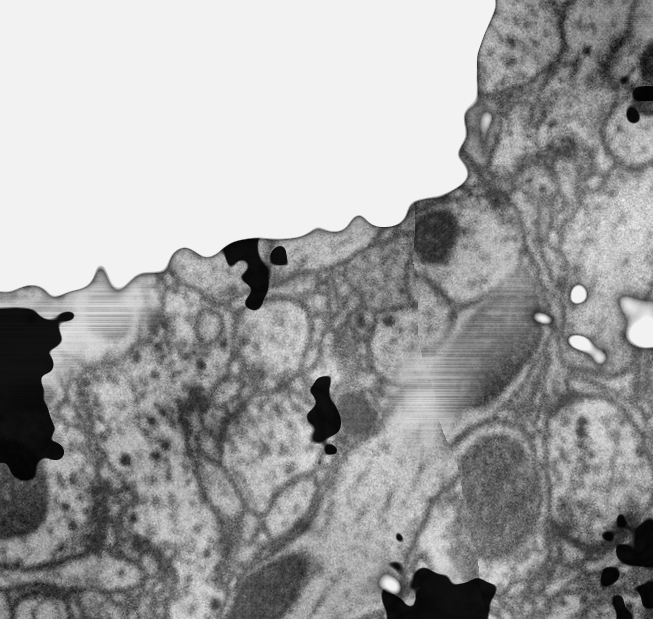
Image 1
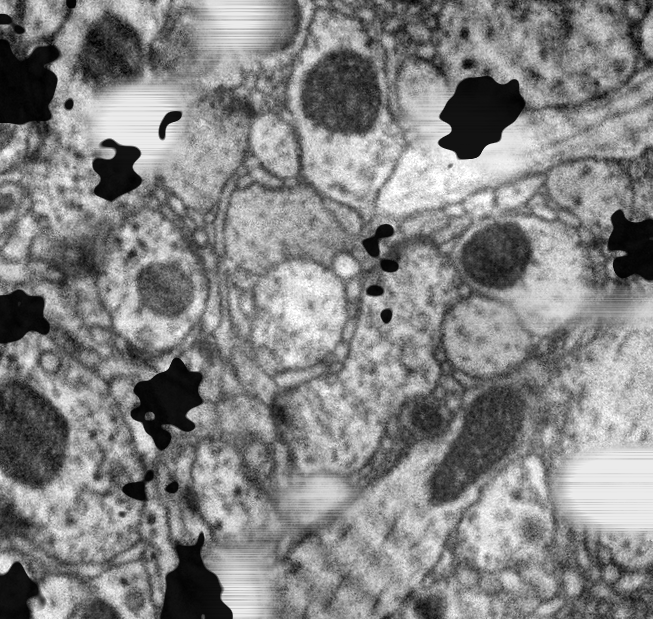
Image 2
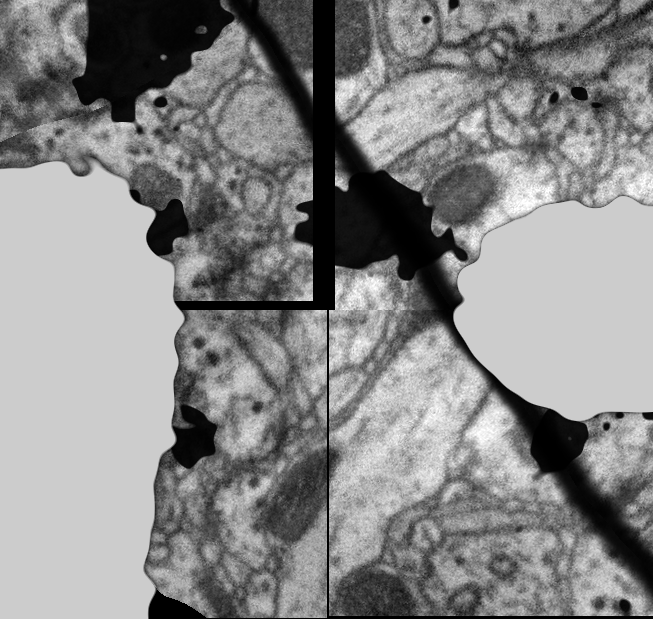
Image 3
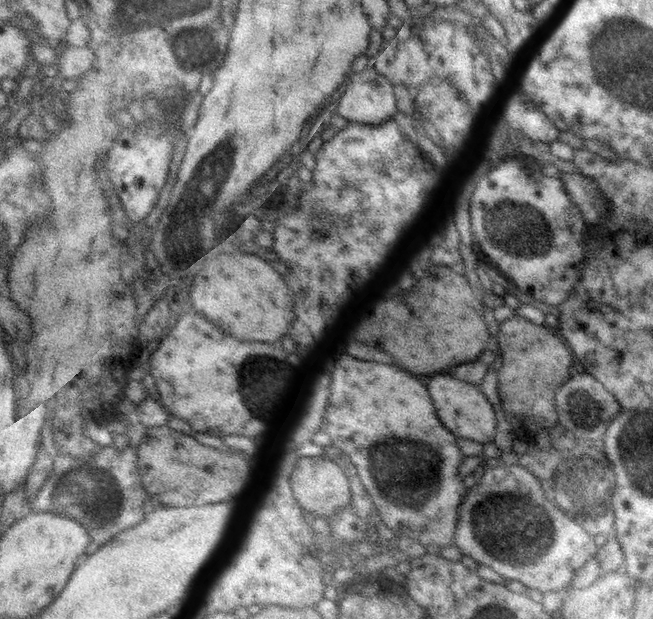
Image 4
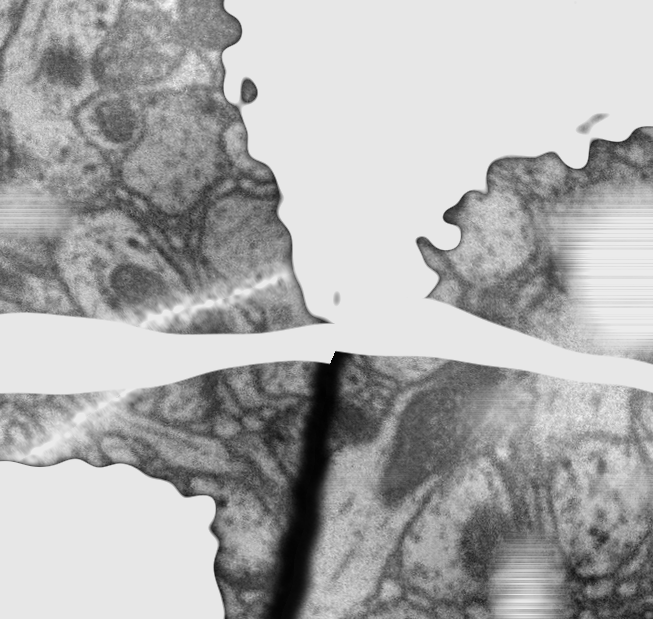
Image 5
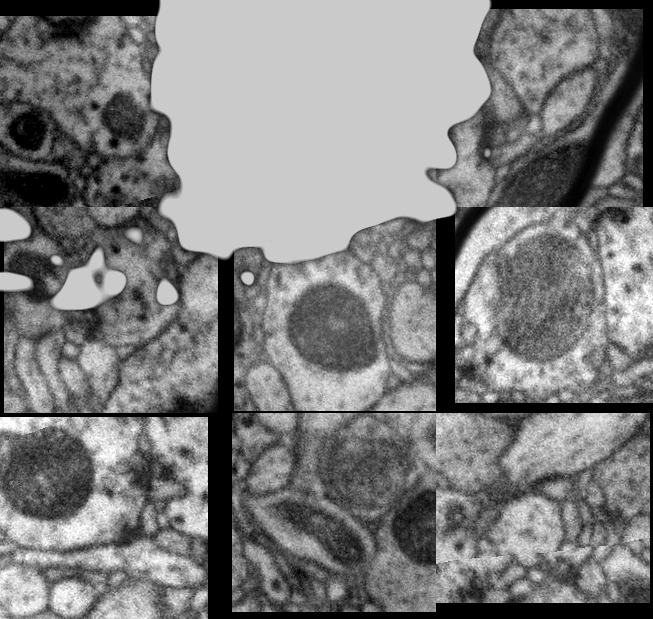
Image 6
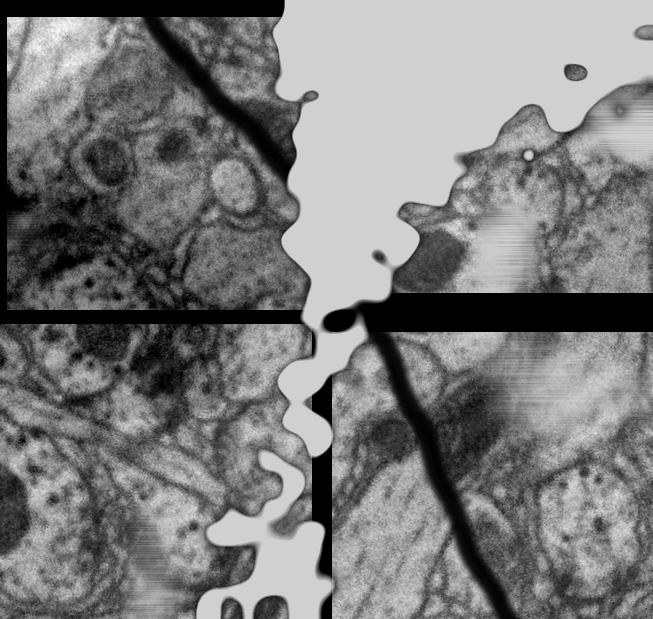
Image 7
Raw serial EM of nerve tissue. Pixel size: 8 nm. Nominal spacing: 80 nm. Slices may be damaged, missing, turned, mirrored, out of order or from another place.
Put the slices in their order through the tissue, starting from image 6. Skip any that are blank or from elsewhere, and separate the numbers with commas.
6, 1, 3, 7, 5, 2, 4

